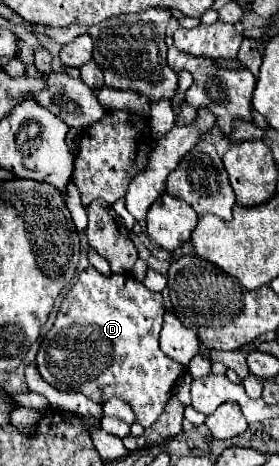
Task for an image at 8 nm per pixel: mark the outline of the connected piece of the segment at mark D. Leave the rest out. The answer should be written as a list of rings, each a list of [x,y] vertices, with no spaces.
[[[87,267],[85,271],[79,273],[75,285],[71,287],[71,291],[69,291],[69,293],[65,295],[65,299],[61,301],[57,319],[55,319],[53,327],[47,331],[45,339],[41,341],[41,347],[39,347],[39,353],[37,353],[37,369],[39,369],[41,377],[43,377],[51,387],[55,387],[55,389],[59,389],[59,391],[83,393],[83,395],[87,395],[87,397],[89,397],[91,401],[95,401],[95,403],[105,403],[105,401],[111,399],[111,397],[121,397],[121,399],[125,399],[129,405],[133,405],[133,411],[135,411],[135,415],[137,415],[137,421],[139,421],[143,427],[149,427],[149,425],[161,415],[165,403],[169,401],[169,397],[171,397],[171,393],[173,393],[175,379],[179,379],[181,373],[185,371],[185,369],[173,369],[175,363],[173,363],[167,355],[163,355],[163,351],[159,349],[159,331],[161,331],[161,323],[163,323],[163,313],[165,313],[165,307],[163,307],[163,297],[161,297],[161,293],[149,291],[149,289],[143,287],[135,277],[131,277],[131,275],[119,275],[119,273],[111,273],[109,277],[105,277],[105,275],[101,275],[95,267]]]

